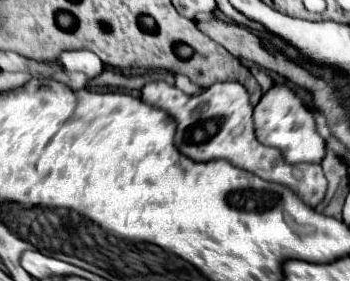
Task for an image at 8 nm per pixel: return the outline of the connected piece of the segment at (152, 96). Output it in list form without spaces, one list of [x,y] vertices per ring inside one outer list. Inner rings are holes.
[[[162,80],[148,82],[140,90],[140,98],[148,102],[150,106],[156,106],[160,110],[166,110],[174,122],[176,122],[176,134],[174,134],[174,146],[194,162],[210,162],[210,160],[226,160],[232,166],[238,166],[242,170],[248,170],[256,174],[262,180],[278,182],[286,188],[290,188],[294,194],[300,196],[302,202],[308,202],[308,206],[316,206],[324,192],[326,192],[326,178],[322,174],[322,166],[314,164],[300,164],[298,166],[286,164],[276,148],[262,146],[254,136],[252,126],[252,104],[246,88],[238,82],[216,82],[210,88],[202,90],[196,96],[186,96],[176,86],[170,86]],[[206,122],[216,124],[216,132],[210,136],[206,134]]]

